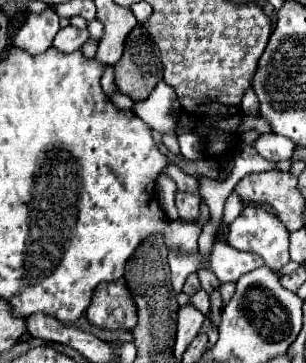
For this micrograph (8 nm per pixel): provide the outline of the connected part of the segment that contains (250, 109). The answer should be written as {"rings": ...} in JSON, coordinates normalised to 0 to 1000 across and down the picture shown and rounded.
{"rings":[[[817,242],[804,251],[797,264],[791,267],[788,309],[824,320],[843,320],[846,317],[843,295],[846,295],[843,270],[830,256],[827,245]]]}

